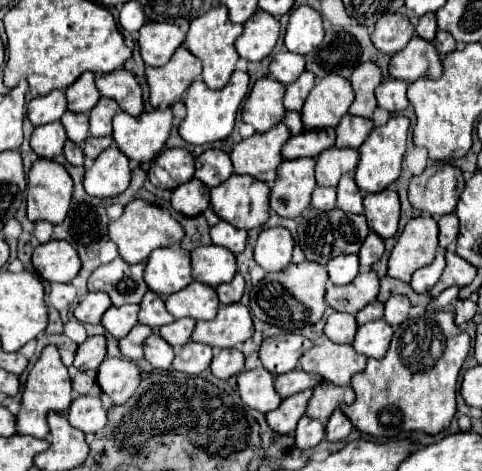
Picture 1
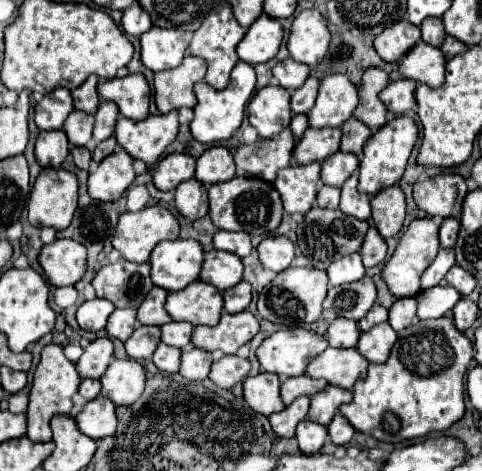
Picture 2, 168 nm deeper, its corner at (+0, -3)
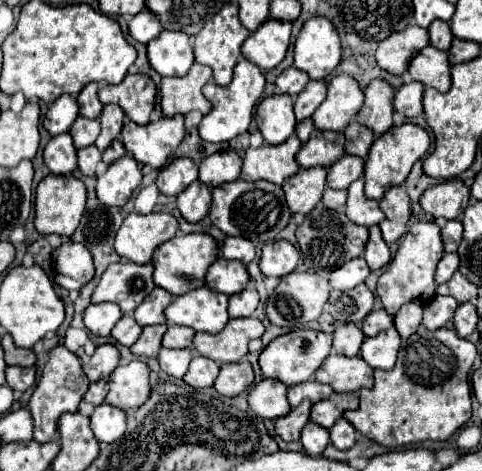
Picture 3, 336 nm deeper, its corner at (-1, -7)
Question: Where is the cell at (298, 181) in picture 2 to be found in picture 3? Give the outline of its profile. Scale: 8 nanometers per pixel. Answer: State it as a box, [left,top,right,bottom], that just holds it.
[283,166,327,214]

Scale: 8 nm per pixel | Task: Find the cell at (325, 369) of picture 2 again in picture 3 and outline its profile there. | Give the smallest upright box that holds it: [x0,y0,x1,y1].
[315,354,373,392]

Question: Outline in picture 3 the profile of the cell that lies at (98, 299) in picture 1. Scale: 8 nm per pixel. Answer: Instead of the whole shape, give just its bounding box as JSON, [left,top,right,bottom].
[85,304,121,336]

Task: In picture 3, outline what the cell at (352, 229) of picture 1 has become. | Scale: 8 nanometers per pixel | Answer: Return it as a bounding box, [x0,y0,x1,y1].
[297,206,369,276]

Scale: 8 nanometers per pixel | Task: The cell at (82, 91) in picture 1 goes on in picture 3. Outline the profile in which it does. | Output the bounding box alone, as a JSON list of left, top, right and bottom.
[77,82,103,118]

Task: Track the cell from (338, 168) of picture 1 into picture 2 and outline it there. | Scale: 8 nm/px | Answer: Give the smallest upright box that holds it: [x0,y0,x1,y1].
[320,152,358,188]

